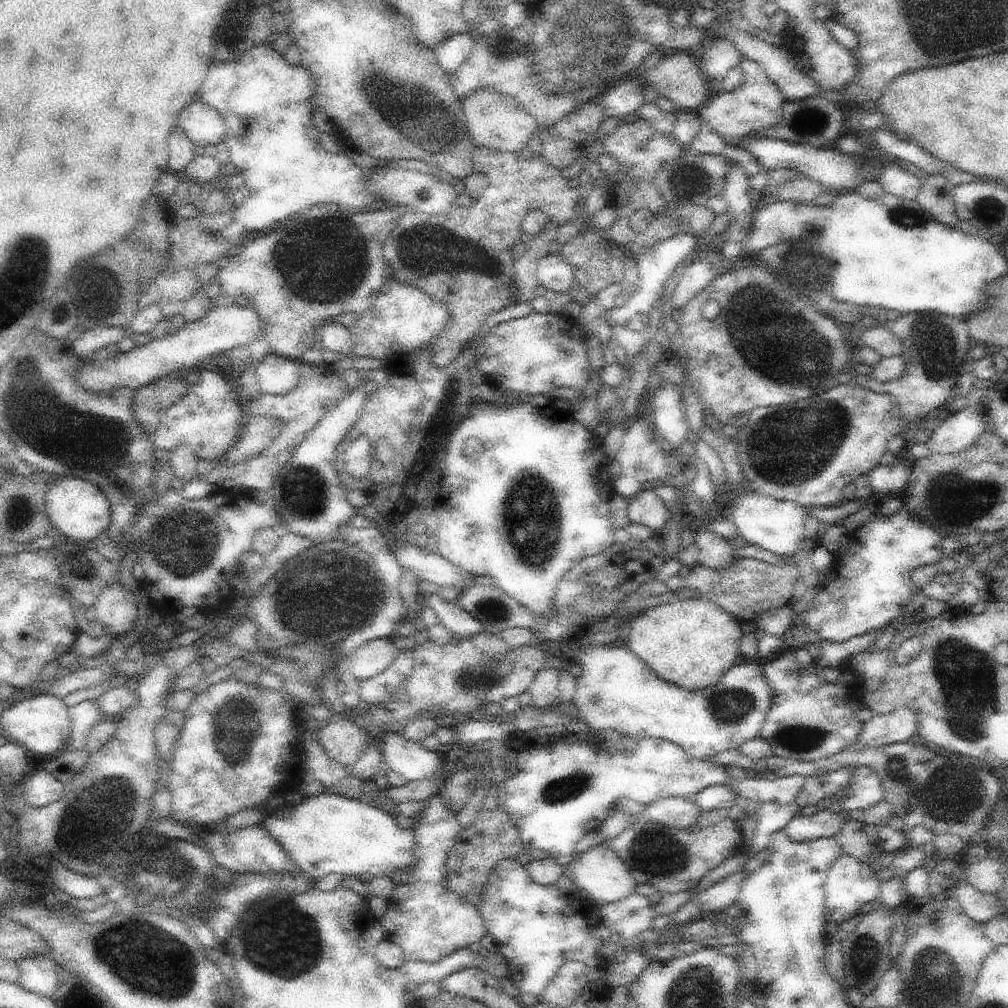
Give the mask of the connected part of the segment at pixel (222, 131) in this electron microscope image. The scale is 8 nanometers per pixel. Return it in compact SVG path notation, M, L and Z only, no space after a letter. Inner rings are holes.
M197 98L179 116L179 125L196 146L215 145L222 148L227 133L226 121L218 111Z

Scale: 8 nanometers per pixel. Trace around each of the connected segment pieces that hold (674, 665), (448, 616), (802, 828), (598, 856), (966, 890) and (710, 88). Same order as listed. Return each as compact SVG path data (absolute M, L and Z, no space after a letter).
M685 598L671 603L662 603L651 606L642 614L631 619L627 645L637 654L651 669L665 681L695 691L709 686L714 686L721 680L722 675L730 670L737 662L740 662L740 639L743 633L737 618L726 612L721 606L706 599Z
M437 592L422 594L421 598L426 604L432 605L436 614L440 617L441 625L444 625L452 636L474 637L482 634L488 628L479 620L470 616L456 601L445 601Z
M823 809L811 816L796 814L783 828L788 838L793 841L811 841L819 838L836 836L850 819L848 811L832 812L830 809Z
M604 843L593 845L585 852L580 853L569 864L569 869L575 887L581 890L589 901L596 903L604 910L610 903L626 900L630 894L635 892L638 885L624 861Z
M966 880L957 881L954 885L957 886L961 907L975 921L986 924L1006 910L1001 896L980 892Z
M676 51L670 56L661 56L658 64L648 72L650 82L658 88L658 96L666 97L672 102L676 111L686 109L698 111L716 91L716 85L711 83L701 71L700 63L696 62L692 54Z

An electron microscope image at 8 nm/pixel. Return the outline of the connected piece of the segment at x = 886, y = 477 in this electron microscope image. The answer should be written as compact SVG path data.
M903 459L894 465L878 465L867 473L872 490L882 496L900 497L907 490L911 466Z

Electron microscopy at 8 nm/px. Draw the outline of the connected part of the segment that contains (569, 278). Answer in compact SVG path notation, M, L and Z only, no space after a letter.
M548 253L537 264L537 281L554 292L565 292L575 284L575 270L560 253Z

